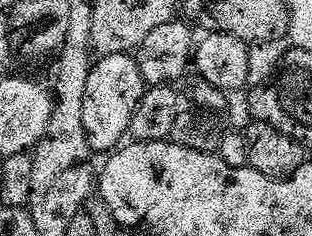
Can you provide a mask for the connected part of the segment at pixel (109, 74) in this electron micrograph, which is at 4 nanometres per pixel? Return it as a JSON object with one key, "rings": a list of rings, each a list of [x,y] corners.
{"rings":[[[121,51],[98,55],[91,62],[88,82],[84,84],[84,137],[88,137],[91,152],[113,152],[127,138],[132,112],[147,86],[140,77],[138,61],[133,54]]]}

